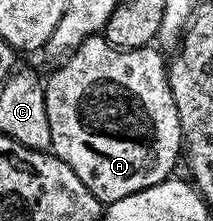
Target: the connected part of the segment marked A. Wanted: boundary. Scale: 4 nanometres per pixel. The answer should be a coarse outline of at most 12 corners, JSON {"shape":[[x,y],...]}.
{"shape":[[86,38],[43,81],[51,151],[110,205],[182,156],[159,47]]}

